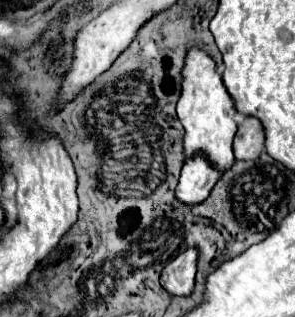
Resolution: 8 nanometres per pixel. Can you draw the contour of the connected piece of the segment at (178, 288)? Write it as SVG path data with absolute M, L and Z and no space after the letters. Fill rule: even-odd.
M197 247L179 253L161 273L161 285L171 295L191 295L197 273Z

